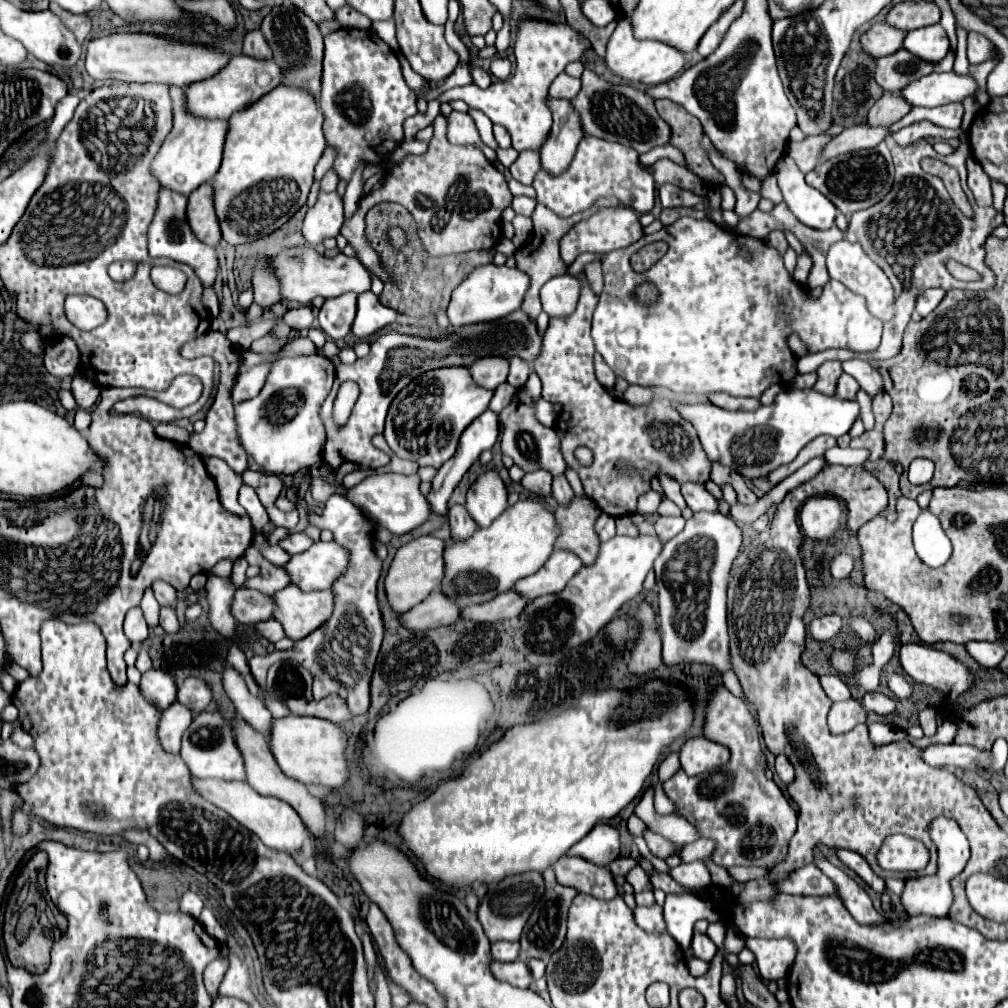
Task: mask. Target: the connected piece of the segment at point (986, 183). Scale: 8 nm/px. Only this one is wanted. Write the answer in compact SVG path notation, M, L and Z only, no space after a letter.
M970 156L968 158L968 186L978 200L978 204L992 204L992 190L990 190L990 178L982 170L980 162Z

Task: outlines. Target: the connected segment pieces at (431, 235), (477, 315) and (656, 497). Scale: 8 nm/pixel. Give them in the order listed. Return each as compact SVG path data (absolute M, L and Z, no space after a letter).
M440 114L434 120L434 136L430 140L428 152L422 156L408 154L398 168L390 170L386 184L378 192L362 196L358 212L342 226L342 234L354 248L356 258L382 282L392 282L390 270L384 266L380 254L372 248L364 224L366 212L382 202L402 204L418 224L422 248L430 256L446 256L470 250L490 250L492 246L496 246L502 232L500 216L502 210L512 204L512 194L502 172L498 172L478 148L448 144L446 118Z
M496 264L476 266L470 272L470 276L452 292L452 300L448 304L450 324L456 328L460 324L474 324L480 320L496 320L500 316L506 316L508 312L520 308L528 286L530 278L518 268L496 266Z
M650 488L648 492L644 492L638 498L638 512L642 512L642 514L654 514L658 504L660 504L660 500L662 500L662 494Z

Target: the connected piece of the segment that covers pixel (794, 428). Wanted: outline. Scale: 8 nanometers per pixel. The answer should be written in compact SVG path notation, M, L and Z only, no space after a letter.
M814 388L782 390L772 406L760 406L756 410L724 410L710 402L668 404L696 428L700 444L710 460L730 466L744 478L762 478L774 468L792 462L816 436L828 434L838 438L860 418L860 404L856 400L842 400L838 396L816 392Z

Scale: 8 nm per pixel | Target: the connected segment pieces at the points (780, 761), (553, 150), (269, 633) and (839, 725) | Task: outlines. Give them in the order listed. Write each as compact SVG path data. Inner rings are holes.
M778 754L776 756L776 772L778 772L780 780L786 782L786 784L790 784L794 780L794 776L796 776L794 774L794 766L790 764L790 760L784 754Z
M548 98L548 106L554 114L554 124L550 136L540 152L540 164L544 170L554 176L560 174L572 162L580 140L586 136L578 110L570 104L570 100Z
M266 620L266 622L260 622L260 624L256 624L256 630L264 636L264 638L268 638L270 642L278 642L278 640L282 640L284 636L286 636L286 632L284 632L284 628L282 628L282 624L278 622L278 620Z
M856 700L832 704L828 714L828 724L832 732L846 732L860 722L866 722L866 710Z

